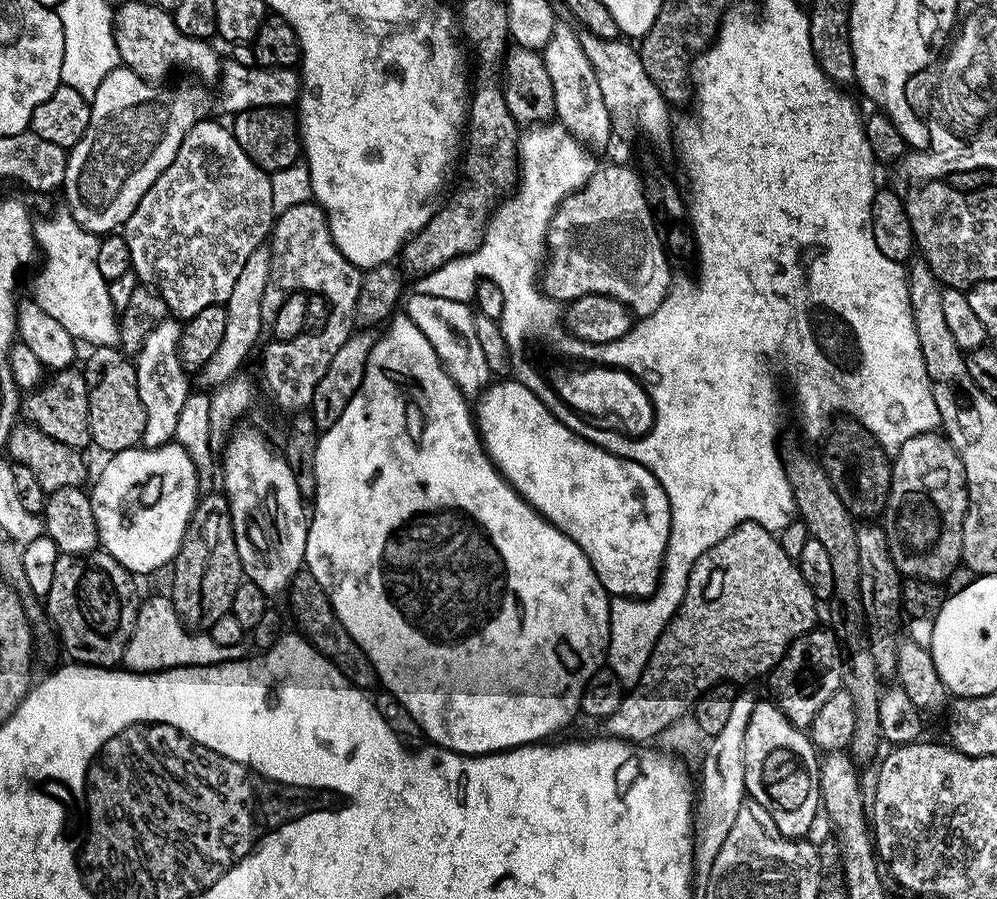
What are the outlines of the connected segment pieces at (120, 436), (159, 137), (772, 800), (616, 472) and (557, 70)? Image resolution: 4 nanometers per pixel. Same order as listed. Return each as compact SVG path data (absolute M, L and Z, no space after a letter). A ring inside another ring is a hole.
M119 347L92 348L89 353L82 371L90 398L92 444L100 447L104 454L137 447L144 439L146 410L142 398L138 398L135 363Z
M123 66L110 70L106 78L102 78L102 86L91 98L90 122L86 126L86 134L82 134L80 141L68 152L68 165L66 166L66 178L62 185L64 200L68 203L67 215L78 222L80 228L97 234L112 234L123 229L125 222L134 214L138 202L154 186L154 182L174 162L182 142L188 131L200 120L205 119L206 94L203 85L183 83L177 85L180 91L180 106L174 108L174 104L168 100L160 100L154 96L157 87L151 80L143 80L134 70Z
M761 699L756 703L746 729L745 790L751 800L758 802L758 806L762 806L766 814L774 818L774 826L778 826L780 833L792 840L807 837L816 815L818 817L821 815L820 762L818 750L812 745L809 733L805 729L794 726L788 721L783 710L771 699L764 701Z
M500 378L490 383L475 405L474 419L485 452L507 478L508 485L539 516L545 516L555 528L578 542L582 554L590 558L590 566L594 566L598 582L602 582L609 597L647 598L654 594L660 584L660 571L664 569L672 519L666 490L662 490L658 478L654 478L646 466L628 456L615 456L570 430L516 378Z
M557 23L550 42L546 42L542 49L546 74L550 74L550 82L554 86L555 119L568 128L574 139L589 149L597 150L614 136L610 110L606 110L606 102L602 102L602 89L598 86L598 78L594 78L594 66L590 66L586 50L582 50L577 29L568 24Z

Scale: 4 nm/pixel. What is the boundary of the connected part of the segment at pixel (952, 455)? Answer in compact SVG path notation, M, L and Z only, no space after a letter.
M939 431L910 438L892 460L892 481L882 523L894 566L901 577L944 579L961 563L962 526L968 509L964 467L948 437Z

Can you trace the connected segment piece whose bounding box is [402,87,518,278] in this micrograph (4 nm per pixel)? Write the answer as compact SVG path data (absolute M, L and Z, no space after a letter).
M499 87L480 88L477 92L475 89L470 96L466 151L462 156L462 164L464 160L464 168L472 177L465 188L458 189L445 204L437 207L422 230L406 241L402 249L405 273L413 272L413 277L419 278L480 247L489 226L490 213L501 197L511 193L517 183L517 139L518 121L510 114L503 91Z

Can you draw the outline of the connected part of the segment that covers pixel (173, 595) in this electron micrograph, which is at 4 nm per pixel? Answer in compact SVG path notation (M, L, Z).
M217 490L201 495L184 535L180 553L171 565L170 599L180 621L193 632L207 633L218 618L232 611L234 594L245 579L244 567L234 542L234 522L227 495Z

